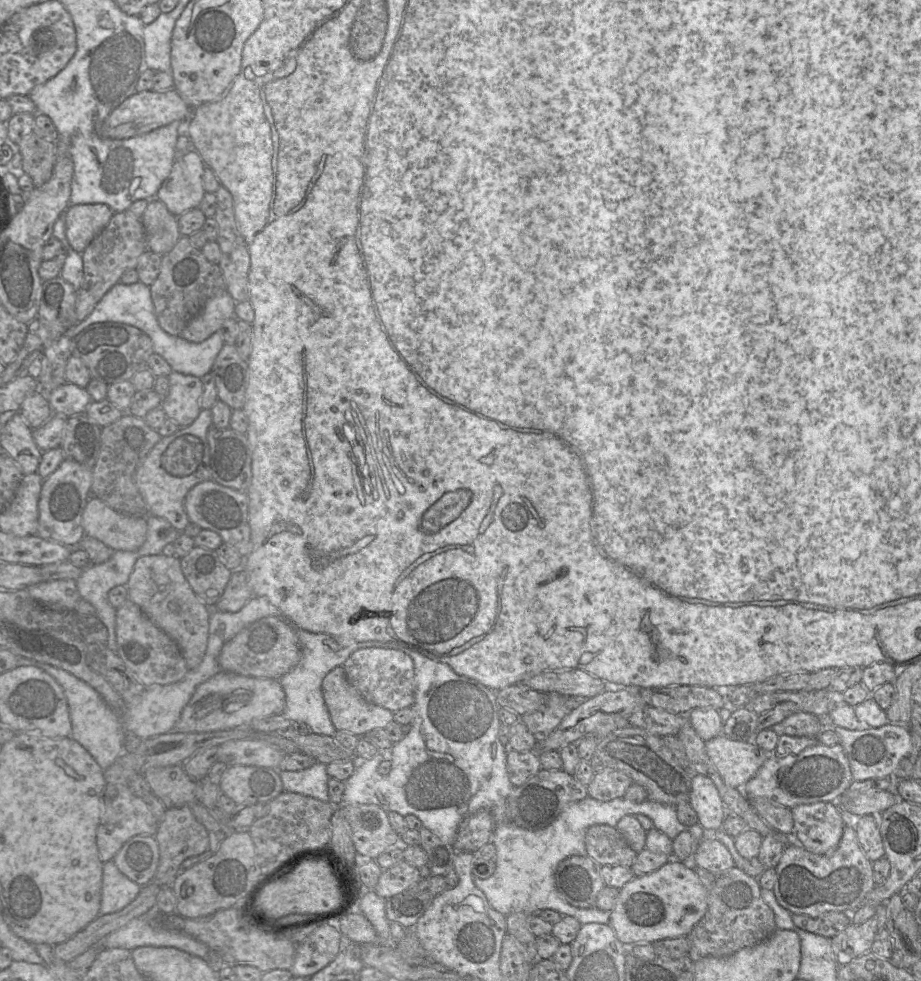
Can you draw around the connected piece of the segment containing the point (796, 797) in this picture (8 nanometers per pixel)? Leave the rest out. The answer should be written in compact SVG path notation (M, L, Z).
M816 743L797 755L769 755L742 790L748 798L764 798L776 805L792 809L801 804L836 803L853 782L849 760L843 747L840 744L825 746Z

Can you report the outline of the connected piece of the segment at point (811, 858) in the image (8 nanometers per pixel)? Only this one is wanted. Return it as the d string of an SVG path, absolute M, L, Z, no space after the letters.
M849 821L836 850L830 854L809 852L793 841L775 867L773 889L778 903L793 914L817 917L828 912L852 914L866 903L867 895L876 886L873 863L862 851L854 824Z

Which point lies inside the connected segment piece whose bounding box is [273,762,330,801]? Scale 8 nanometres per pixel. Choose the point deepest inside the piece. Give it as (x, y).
(313, 781)

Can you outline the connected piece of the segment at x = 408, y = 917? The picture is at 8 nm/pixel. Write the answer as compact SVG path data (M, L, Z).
M429 891L396 894L385 900L385 913L390 922L398 922L407 929L413 929L419 918L430 906L433 896Z

